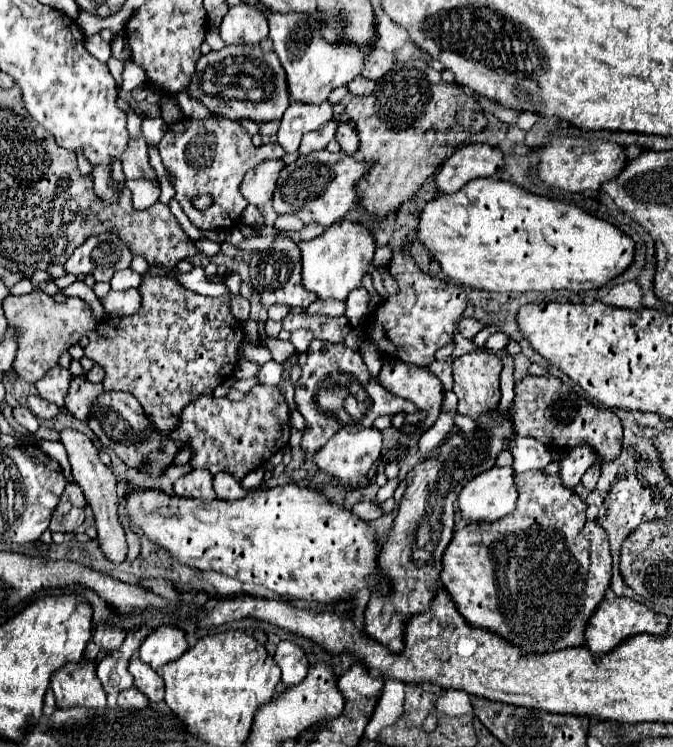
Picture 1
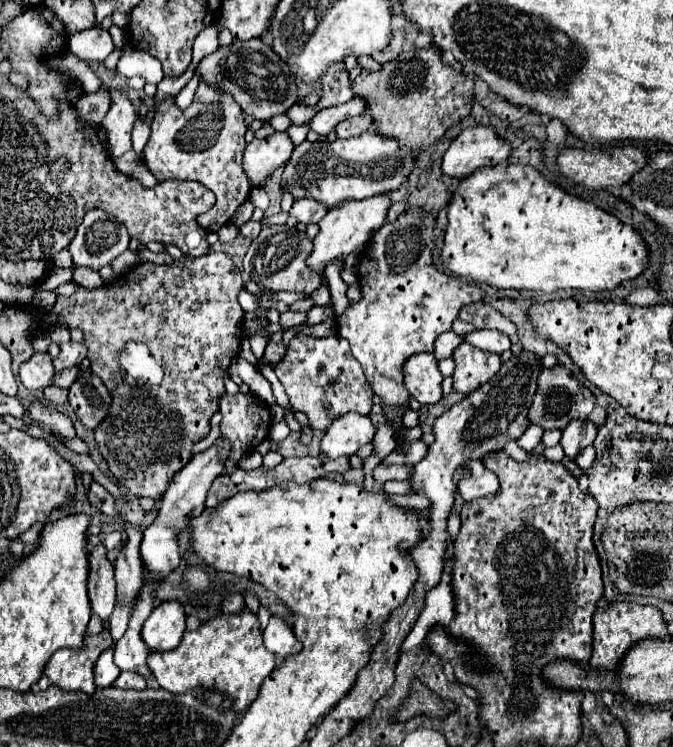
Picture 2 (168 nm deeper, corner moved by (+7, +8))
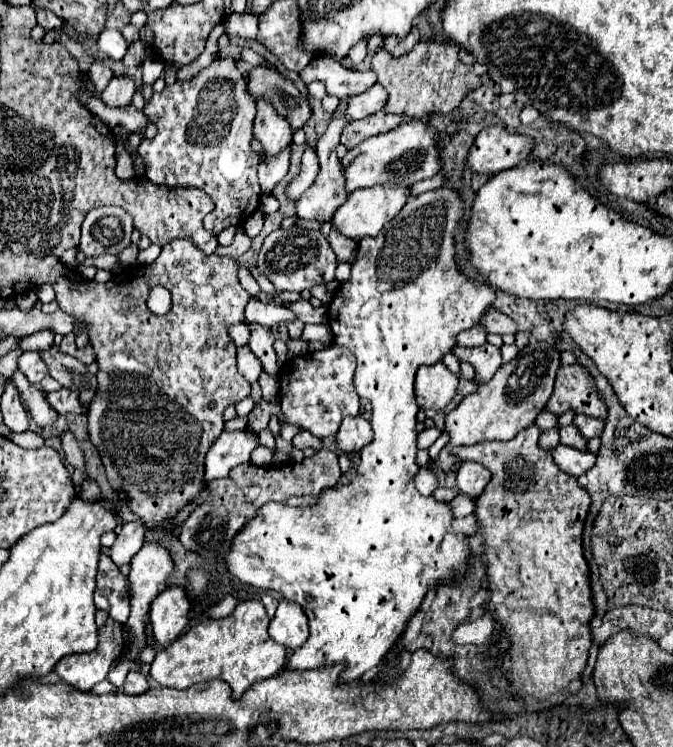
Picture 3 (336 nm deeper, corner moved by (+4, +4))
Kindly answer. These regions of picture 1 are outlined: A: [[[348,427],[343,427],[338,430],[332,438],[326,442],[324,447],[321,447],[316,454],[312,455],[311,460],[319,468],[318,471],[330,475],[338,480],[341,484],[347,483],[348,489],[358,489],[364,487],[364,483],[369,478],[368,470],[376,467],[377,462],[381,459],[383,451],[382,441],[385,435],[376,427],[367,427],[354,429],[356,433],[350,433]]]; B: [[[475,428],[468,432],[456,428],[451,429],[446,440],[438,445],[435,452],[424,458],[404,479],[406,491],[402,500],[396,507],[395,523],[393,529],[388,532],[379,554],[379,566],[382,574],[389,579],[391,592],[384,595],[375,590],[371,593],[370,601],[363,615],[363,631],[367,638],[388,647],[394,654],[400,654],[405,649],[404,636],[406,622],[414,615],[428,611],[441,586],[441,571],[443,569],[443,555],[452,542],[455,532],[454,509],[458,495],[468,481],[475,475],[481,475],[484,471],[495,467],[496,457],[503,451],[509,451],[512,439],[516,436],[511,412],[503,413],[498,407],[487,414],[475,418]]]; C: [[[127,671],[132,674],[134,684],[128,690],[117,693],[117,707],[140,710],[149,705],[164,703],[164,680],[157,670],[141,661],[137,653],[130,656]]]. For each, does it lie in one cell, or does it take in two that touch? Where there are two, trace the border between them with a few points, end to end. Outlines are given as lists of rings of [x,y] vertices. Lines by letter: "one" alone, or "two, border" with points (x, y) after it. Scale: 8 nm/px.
A: one
B: one
C: two, border (133, 686), (148, 699), (150, 704)

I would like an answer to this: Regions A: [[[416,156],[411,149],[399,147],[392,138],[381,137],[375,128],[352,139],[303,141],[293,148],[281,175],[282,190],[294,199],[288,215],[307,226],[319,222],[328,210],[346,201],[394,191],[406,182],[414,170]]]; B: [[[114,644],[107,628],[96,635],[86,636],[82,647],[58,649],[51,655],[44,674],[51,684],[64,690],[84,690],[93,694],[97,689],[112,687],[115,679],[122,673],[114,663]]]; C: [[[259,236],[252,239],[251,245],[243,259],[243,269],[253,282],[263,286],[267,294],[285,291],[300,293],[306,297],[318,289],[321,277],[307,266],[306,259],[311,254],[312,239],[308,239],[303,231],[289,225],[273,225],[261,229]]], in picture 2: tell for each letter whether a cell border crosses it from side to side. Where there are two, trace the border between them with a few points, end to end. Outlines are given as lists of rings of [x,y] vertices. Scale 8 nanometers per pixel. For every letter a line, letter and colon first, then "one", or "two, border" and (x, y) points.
A: two, border (294, 200), (308, 196), (318, 200), (328, 209)
B: two, border (113, 646), (109, 646), (94, 662), (93, 682), (98, 688)
C: one

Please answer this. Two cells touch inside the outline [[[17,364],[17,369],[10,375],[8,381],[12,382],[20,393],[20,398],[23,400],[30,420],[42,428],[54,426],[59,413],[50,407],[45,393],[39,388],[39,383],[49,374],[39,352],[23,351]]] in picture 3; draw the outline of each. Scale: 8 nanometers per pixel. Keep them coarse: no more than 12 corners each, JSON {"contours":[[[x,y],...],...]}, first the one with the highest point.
{"contours":[[[23,351],[17,369],[39,386],[49,374],[39,352]],[[15,369],[12,382],[30,420],[42,428],[55,425],[59,413],[45,393]]]}

